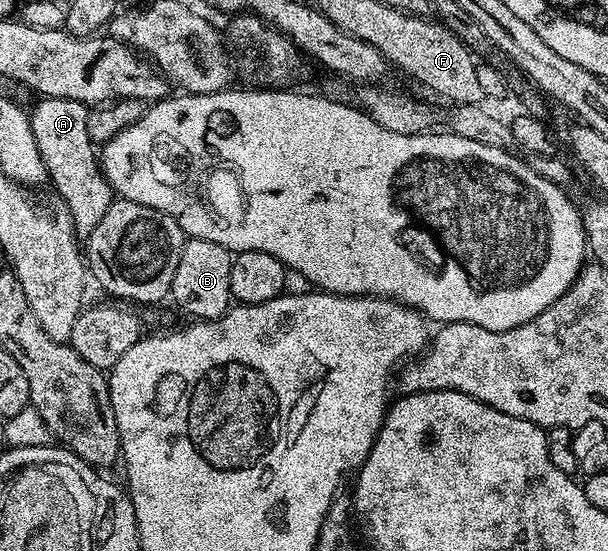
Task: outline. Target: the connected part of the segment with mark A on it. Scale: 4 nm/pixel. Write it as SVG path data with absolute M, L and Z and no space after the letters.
M49 96L37 99L36 109L31 109L32 129L34 130L34 142L38 142L38 154L42 154L42 162L48 171L50 184L56 187L60 195L59 203L67 209L70 218L73 219L74 230L77 237L86 238L94 234L94 226L102 222L106 210L110 210L114 199L112 187L100 167L97 145L92 143L89 132L86 130L86 118L89 105L71 100L70 98L50 98Z

